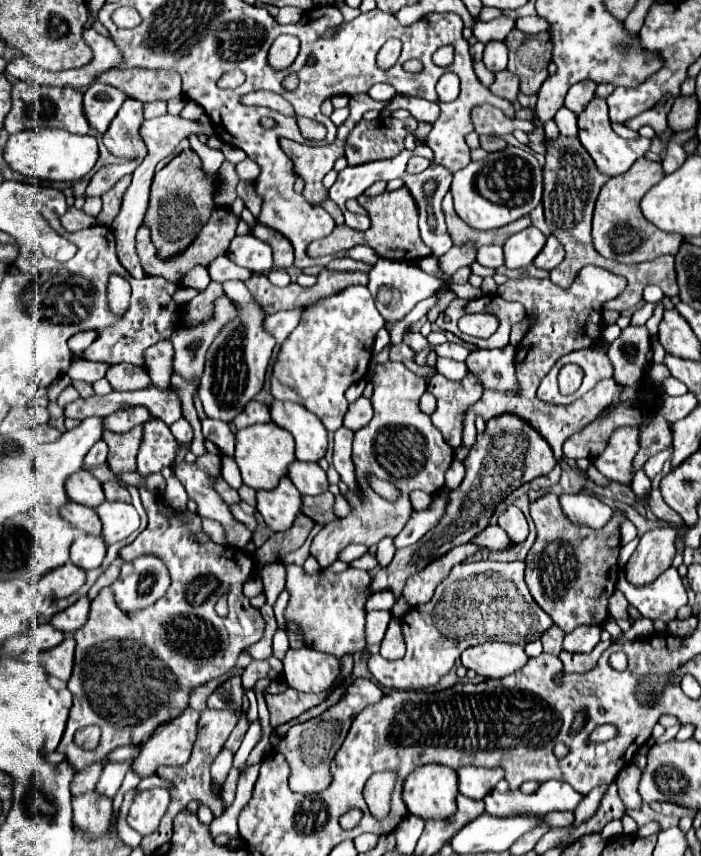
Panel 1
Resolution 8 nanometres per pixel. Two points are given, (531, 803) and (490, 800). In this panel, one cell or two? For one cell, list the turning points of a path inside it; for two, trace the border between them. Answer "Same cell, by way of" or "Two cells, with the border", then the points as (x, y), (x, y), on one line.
Same cell, by way of (498, 811)

